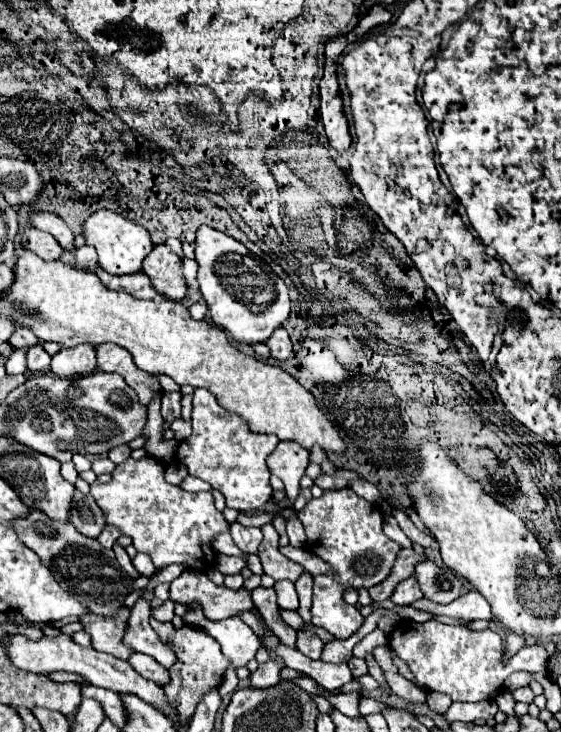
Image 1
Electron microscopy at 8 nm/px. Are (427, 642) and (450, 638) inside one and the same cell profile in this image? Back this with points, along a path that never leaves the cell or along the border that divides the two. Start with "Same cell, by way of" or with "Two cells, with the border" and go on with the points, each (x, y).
Same cell, by way of (438, 638)

